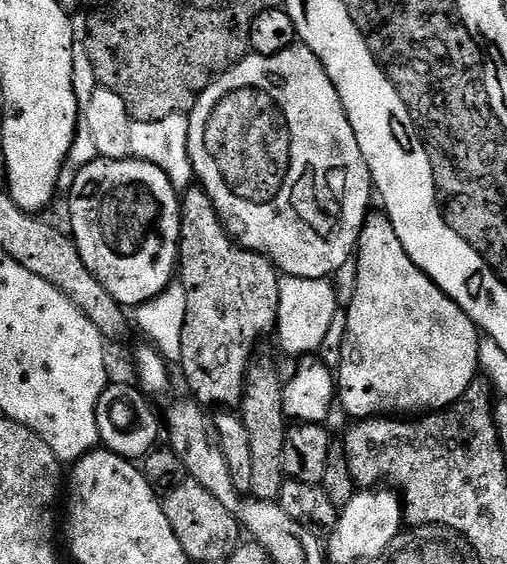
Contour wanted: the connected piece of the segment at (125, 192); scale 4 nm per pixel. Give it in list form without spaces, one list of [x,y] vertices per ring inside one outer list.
[[[96,159],[80,168],[71,185],[70,236],[79,248],[85,267],[99,280],[101,287],[124,307],[138,307],[161,295],[173,284],[179,263],[181,239],[180,190],[169,183],[169,175],[161,167],[138,159],[105,161]]]

